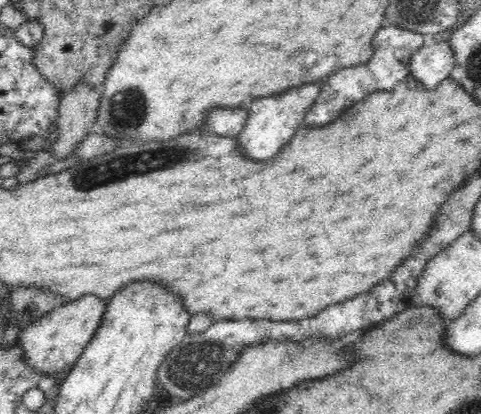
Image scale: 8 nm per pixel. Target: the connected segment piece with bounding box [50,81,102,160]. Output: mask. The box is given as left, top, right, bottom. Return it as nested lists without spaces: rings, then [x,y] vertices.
[[[84,81],[62,93],[56,122],[58,138],[50,150],[56,160],[74,156],[74,150],[82,138],[96,130],[101,93],[100,88],[90,87]]]

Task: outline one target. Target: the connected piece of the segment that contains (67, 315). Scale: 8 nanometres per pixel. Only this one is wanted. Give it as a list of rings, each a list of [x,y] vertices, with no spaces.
[[[82,296],[80,300],[58,306],[37,321],[23,326],[16,341],[26,355],[28,367],[44,375],[63,375],[82,356],[82,351],[101,323],[105,308],[104,300],[94,296]]]

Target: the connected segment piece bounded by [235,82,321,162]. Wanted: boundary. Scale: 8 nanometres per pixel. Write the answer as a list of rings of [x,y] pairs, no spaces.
[[[306,82],[306,84],[302,84],[298,88],[290,88],[286,92],[253,99],[248,108],[246,124],[242,132],[235,137],[242,155],[254,162],[274,158],[282,150],[282,146],[286,146],[286,143],[302,127],[302,122],[318,98],[320,91],[321,82]]]

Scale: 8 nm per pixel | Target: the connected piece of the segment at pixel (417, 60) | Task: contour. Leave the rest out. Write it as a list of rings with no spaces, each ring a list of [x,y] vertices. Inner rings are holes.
[[[448,41],[422,46],[411,56],[409,74],[415,84],[421,82],[426,90],[432,90],[449,78],[454,61],[454,53]]]

